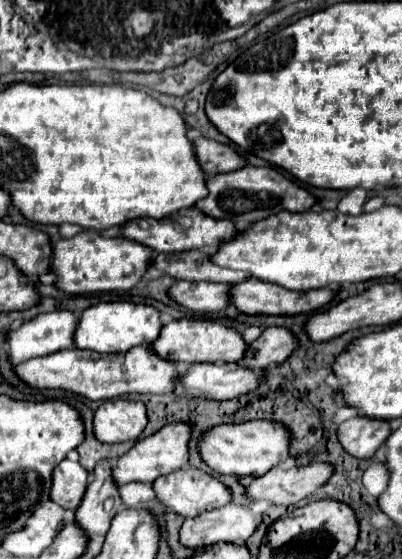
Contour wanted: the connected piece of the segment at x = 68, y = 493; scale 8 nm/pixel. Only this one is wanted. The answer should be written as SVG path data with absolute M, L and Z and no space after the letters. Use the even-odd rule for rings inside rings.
M64 460L54 468L50 498L66 510L76 510L84 498L84 488L88 486L88 470L78 462Z

